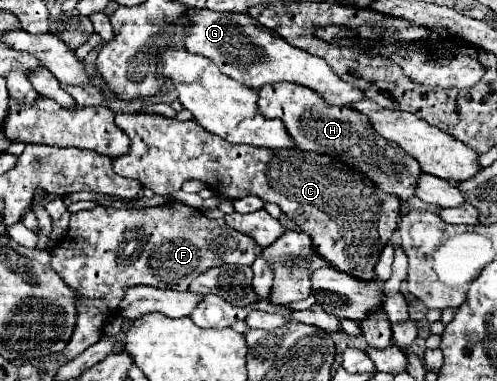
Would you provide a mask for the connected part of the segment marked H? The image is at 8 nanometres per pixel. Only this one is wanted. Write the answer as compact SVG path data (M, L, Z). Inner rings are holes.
M267 84L259 90L257 104L265 118L283 120L287 132L301 150L321 152L349 164L353 170L369 176L369 180L373 180L381 192L399 196L403 202L415 196L417 180L423 174L421 168L417 168L417 160L409 160L409 156L405 156L397 144L389 144L389 140L377 136L361 112L353 112L353 108L347 106L327 106L325 100L321 100L321 94L299 84Z

